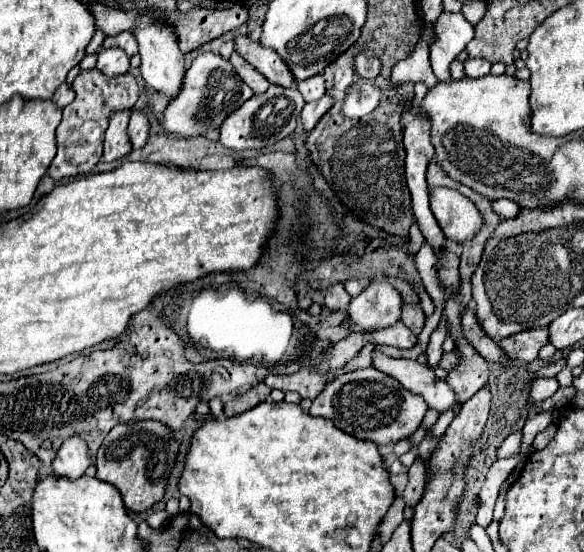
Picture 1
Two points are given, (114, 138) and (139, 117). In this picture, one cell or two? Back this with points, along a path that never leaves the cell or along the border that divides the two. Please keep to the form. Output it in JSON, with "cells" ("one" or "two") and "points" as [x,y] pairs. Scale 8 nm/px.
{"cells":"two","points":[[131,110],[128,134],[131,138],[132,148],[134,150]]}

